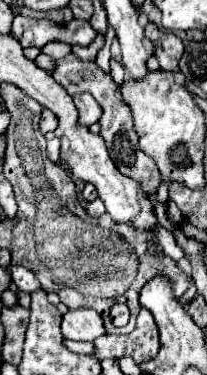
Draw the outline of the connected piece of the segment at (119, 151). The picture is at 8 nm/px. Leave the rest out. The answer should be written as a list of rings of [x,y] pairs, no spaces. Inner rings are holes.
[[[68,54],[60,60],[56,60],[50,76],[58,84],[62,84],[70,96],[76,96],[76,94],[82,94],[82,92],[90,92],[94,96],[94,100],[102,106],[102,118],[100,118],[102,132],[100,132],[100,136],[106,142],[110,158],[114,160],[114,164],[118,164],[118,170],[122,170],[126,176],[138,180],[142,184],[142,188],[146,188],[146,192],[154,194],[158,190],[158,184],[162,182],[162,176],[160,176],[156,164],[138,146],[138,134],[134,130],[132,112],[130,112],[130,106],[122,98],[122,92],[120,92],[122,86],[118,86],[114,82],[114,78],[108,72],[104,72],[96,62],[82,62],[74,54]]]

